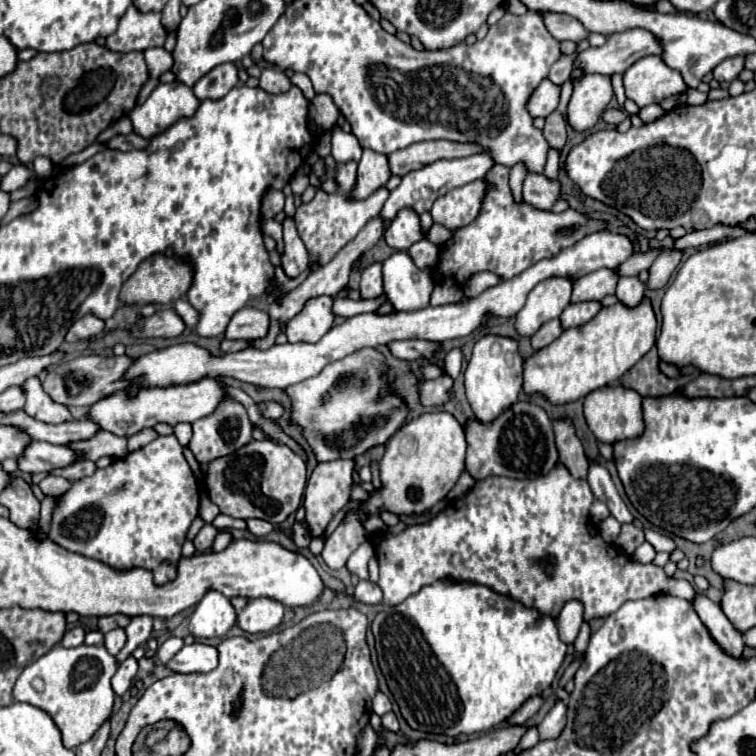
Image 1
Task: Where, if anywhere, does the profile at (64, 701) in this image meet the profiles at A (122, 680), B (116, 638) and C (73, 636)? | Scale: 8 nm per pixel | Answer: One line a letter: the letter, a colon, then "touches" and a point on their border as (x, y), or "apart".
A: touches (111, 683)
B: touches (108, 651)
C: touches (70, 647)

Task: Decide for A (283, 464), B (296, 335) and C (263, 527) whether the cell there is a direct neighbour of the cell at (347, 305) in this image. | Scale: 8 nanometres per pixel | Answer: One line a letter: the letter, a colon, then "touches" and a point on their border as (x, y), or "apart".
A: apart
B: touches (330, 310)
C: apart

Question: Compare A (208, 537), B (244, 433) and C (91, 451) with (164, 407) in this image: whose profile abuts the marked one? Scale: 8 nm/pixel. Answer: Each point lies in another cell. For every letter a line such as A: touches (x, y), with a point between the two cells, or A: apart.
A: apart
B: touches (211, 412)
C: touches (113, 433)

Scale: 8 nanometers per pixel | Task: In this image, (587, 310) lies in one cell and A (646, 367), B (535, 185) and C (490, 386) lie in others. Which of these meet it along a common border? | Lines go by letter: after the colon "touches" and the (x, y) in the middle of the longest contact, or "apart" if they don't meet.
A: apart
B: apart
C: apart

